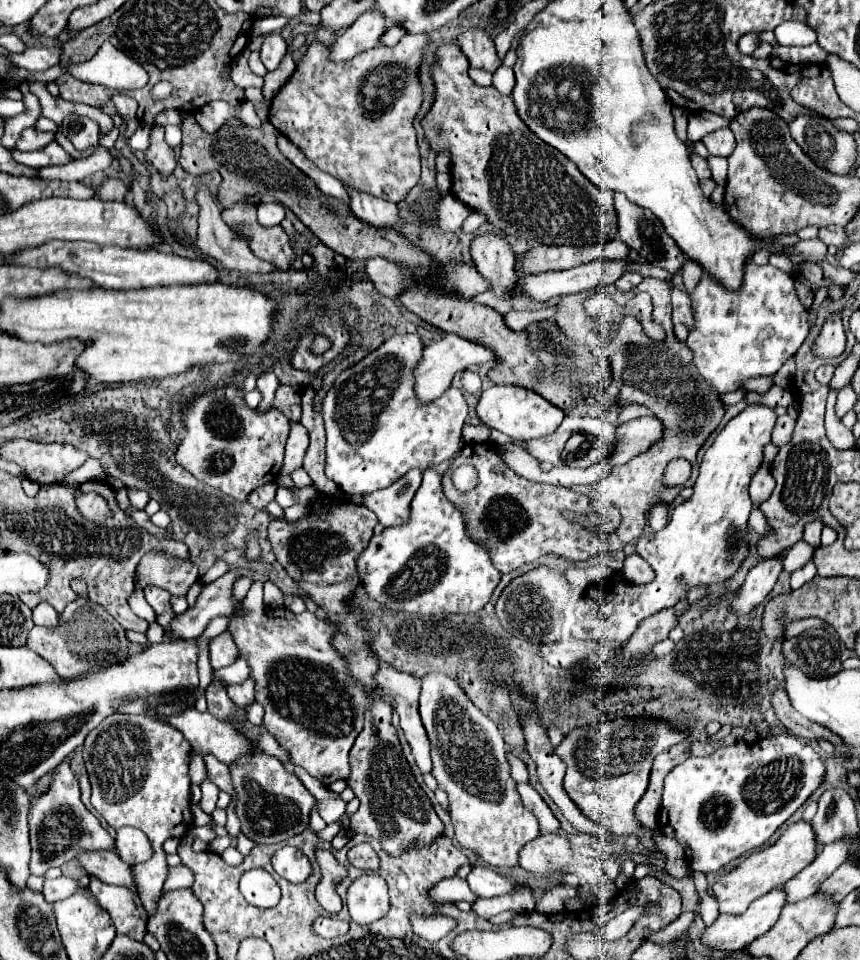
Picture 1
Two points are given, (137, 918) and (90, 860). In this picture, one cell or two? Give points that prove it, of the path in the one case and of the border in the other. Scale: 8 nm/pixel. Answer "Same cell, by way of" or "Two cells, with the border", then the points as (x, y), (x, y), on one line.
Two cells, with the border (88, 874), (95, 875), (104, 883), (122, 886), (134, 893), (138, 893)

